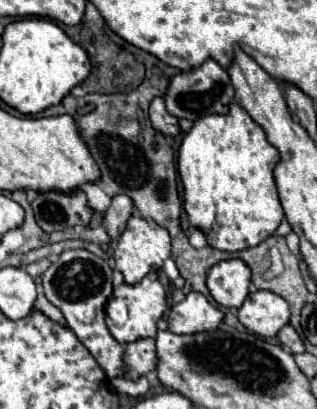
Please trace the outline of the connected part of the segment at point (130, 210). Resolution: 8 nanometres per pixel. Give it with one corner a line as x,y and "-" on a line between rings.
116,195
112,199
110,209
104,215
104,227
106,227
112,243
116,243
118,237
122,235
122,231
126,229
126,221
130,215
134,215
134,203
130,201
130,197
128,195

